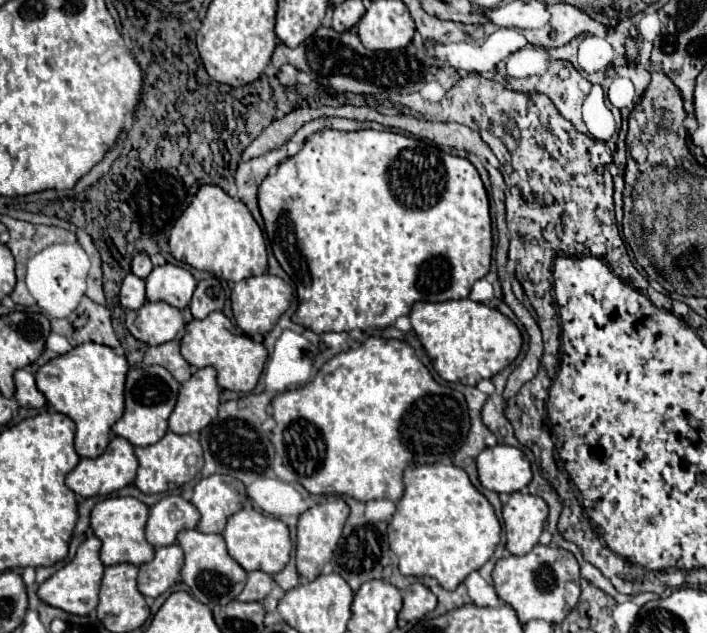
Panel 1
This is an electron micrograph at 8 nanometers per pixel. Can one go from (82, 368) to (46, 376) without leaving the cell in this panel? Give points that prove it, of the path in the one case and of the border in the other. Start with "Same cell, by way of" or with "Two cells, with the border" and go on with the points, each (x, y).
Same cell, by way of (57, 386)

